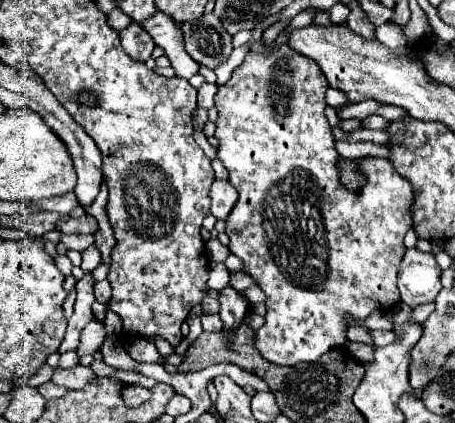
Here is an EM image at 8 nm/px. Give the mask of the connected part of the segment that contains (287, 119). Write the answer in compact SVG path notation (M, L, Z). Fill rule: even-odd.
M253 40L249 42L249 52L243 60L243 64L239 68L235 68L235 72L231 74L229 82L219 86L217 96L215 96L215 106L219 110L219 118L217 118L217 130L215 130L215 138L219 138L219 160L223 162L223 166L229 170L229 182L231 186L237 188L239 192L239 200L235 204L235 210L231 210L231 218L227 218L227 236L231 238L229 248L235 256L239 256L245 264L245 272L249 276L253 276L259 282L259 288L267 294L267 316L265 316L265 324L255 332L257 334L257 350L263 354L263 358L267 358L269 362L275 362L279 366L295 366L299 362L315 362L317 358L321 358L327 350L341 346L347 336L345 336L345 326L347 322L343 320L343 312L351 312L357 318L367 318L373 310L389 310L399 302L399 290L397 290L397 272L399 272L399 262L403 260L405 254L405 244L403 238L407 234L407 230L413 226L411 222L411 206L413 206L413 186L407 178L403 178L395 166L385 160L385 158L373 158L373 156L365 156L359 158L357 166L365 178L365 186L361 186L359 190L349 190L341 184L339 178L339 166L337 162L341 160L337 148L335 148L335 136L331 132L331 126L327 122L325 116L325 92L329 90L327 78L323 78L323 72L319 70L317 62L291 50L287 44L275 44L275 42L265 42L261 40Z

